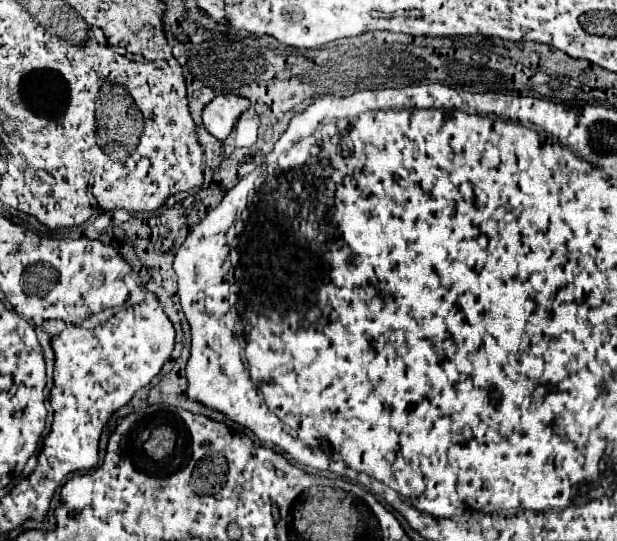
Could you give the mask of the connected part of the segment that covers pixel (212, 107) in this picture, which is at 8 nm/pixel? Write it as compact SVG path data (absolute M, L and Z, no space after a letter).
M217 96L203 108L203 124L217 138L227 140L239 116L249 108L249 100L241 96Z

